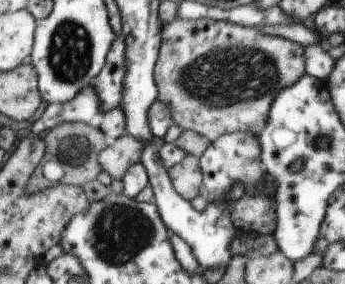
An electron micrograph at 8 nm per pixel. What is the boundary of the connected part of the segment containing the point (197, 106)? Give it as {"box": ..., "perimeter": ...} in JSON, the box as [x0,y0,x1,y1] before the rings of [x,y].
{"box":[153,19,307,146],"perimeter":[[[209,19],[174,20],[162,25],[160,36],[158,57],[153,67],[156,100],[169,109],[173,124],[182,131],[190,130],[205,137],[210,146],[224,135],[241,131],[254,137],[259,135],[268,123],[273,99],[307,73],[301,45],[283,37],[261,33],[258,28]]]}

